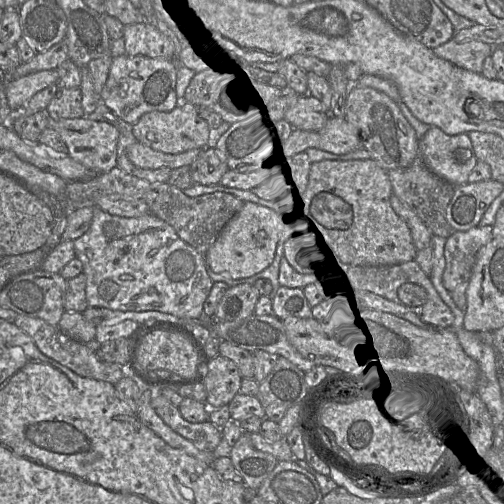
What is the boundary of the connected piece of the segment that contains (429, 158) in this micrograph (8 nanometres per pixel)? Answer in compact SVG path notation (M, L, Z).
M430 126L419 140L419 158L431 172L454 186L468 183L469 174L478 161L467 134L448 135L436 126Z

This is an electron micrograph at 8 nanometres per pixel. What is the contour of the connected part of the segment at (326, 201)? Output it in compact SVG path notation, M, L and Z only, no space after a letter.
M372 159L321 160L311 164L301 196L301 215L346 266L391 266L415 259L411 231L390 204L393 194L387 171Z

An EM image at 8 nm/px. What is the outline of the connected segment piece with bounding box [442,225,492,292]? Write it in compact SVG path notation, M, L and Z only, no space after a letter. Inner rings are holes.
M477 226L467 231L455 231L444 246L444 287L453 291L470 279L479 249L490 239L492 226Z

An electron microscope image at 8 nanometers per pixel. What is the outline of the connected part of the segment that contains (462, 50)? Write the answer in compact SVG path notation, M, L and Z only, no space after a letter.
M454 39L433 48L439 58L474 73L481 73L484 60L491 56L493 46L481 41L458 43Z

